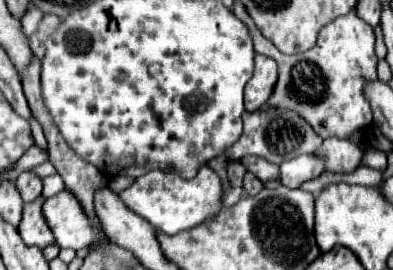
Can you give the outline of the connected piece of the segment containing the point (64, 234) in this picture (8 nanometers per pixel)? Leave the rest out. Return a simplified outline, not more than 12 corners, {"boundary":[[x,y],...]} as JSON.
{"boundary":[[69,189],[43,213],[59,247],[83,249],[101,237]]}

